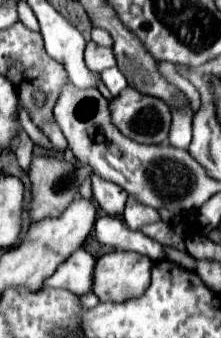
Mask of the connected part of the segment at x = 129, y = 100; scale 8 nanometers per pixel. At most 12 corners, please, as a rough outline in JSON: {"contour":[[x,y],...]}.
{"contour":[[126,88],[114,126],[130,140],[164,144],[172,114],[160,98]]}

